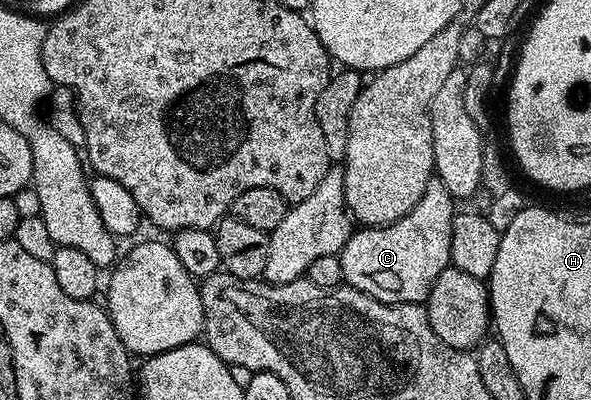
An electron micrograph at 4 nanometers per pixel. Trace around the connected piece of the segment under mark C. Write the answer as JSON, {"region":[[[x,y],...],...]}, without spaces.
{"region":[[[432,178],[425,194],[409,214],[380,228],[360,227],[352,231],[338,257],[343,284],[383,304],[423,304],[437,278],[451,263],[451,231],[457,211],[456,197],[443,183]]]}

